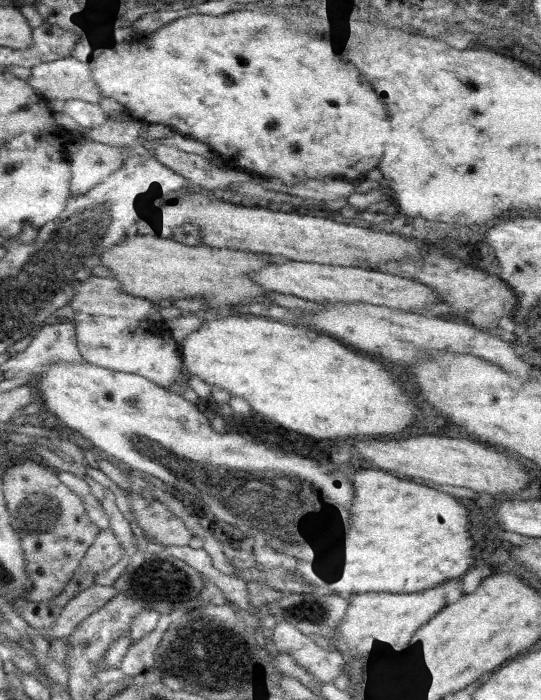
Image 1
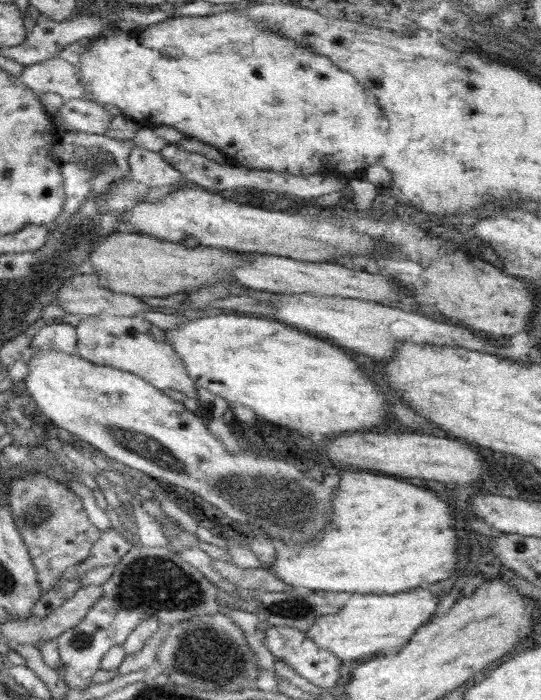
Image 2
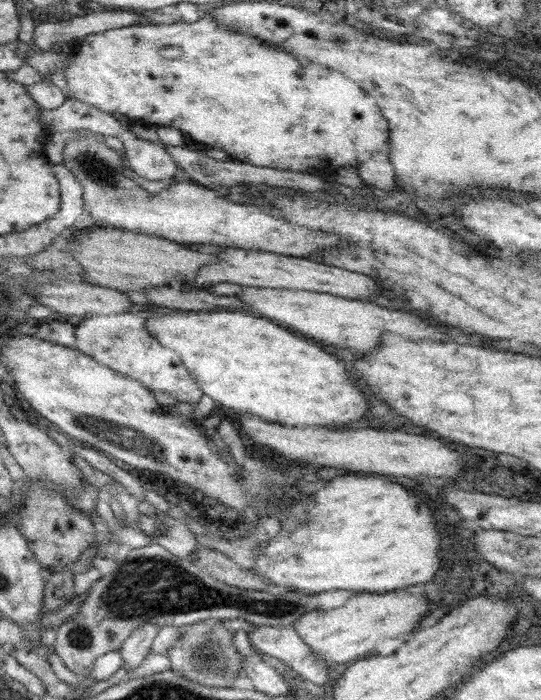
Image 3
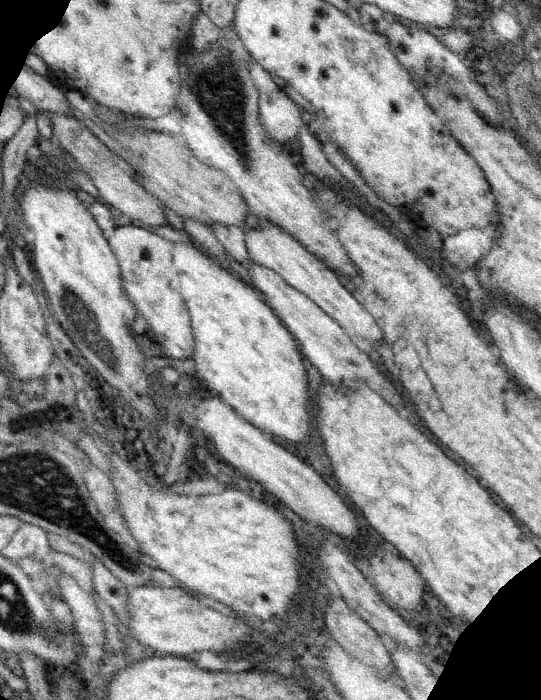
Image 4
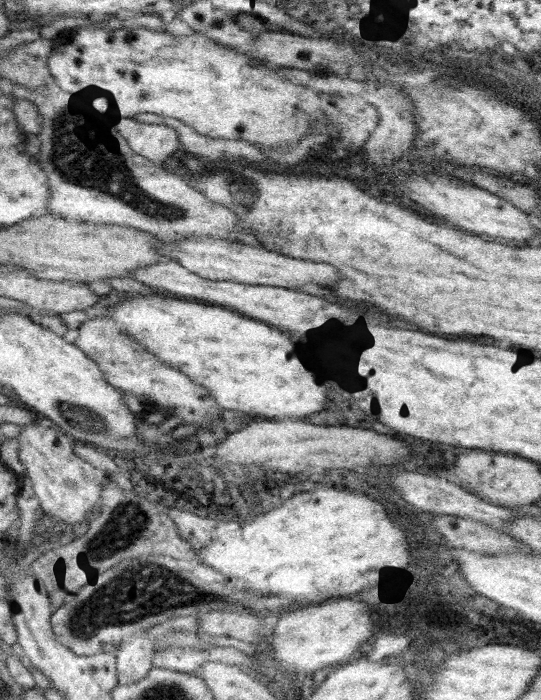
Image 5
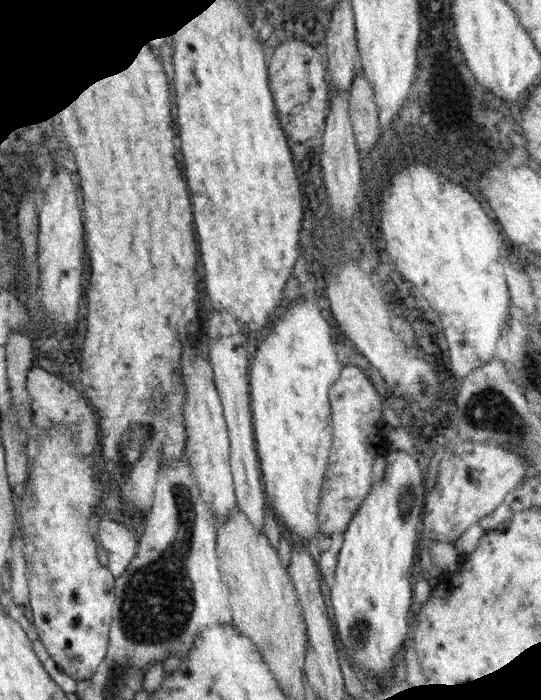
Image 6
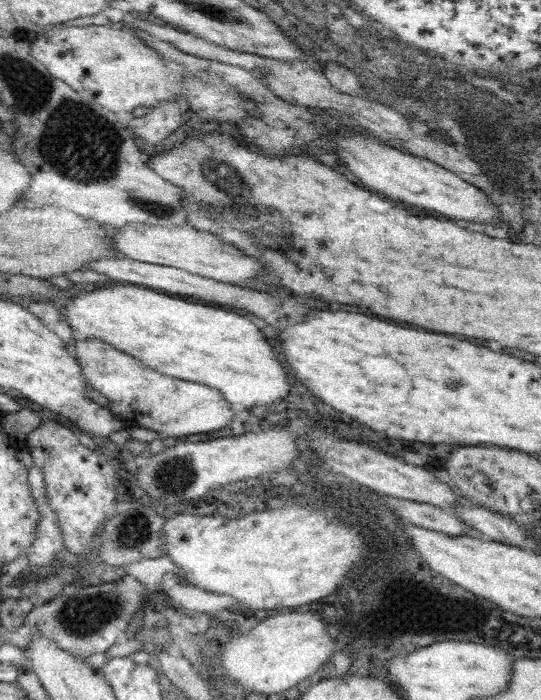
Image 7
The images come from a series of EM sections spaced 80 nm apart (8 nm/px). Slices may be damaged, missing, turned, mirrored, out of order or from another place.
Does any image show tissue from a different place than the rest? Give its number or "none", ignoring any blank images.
none

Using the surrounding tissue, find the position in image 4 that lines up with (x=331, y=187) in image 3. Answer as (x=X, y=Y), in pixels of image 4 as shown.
(x=409, y=245)

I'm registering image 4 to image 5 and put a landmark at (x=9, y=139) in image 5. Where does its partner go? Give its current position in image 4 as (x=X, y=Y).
(x=164, y=31)

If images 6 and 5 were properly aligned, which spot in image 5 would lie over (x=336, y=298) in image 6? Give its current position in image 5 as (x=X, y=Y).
(x=293, y=431)

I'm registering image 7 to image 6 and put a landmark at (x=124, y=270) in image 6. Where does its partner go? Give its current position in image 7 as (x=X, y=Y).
(x=401, y=246)

